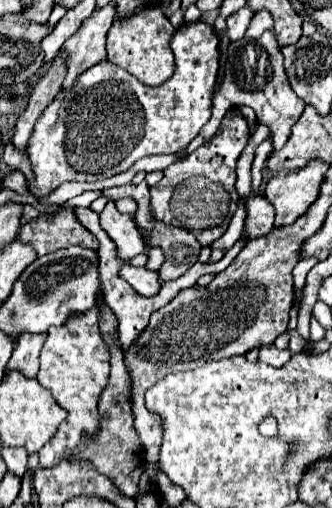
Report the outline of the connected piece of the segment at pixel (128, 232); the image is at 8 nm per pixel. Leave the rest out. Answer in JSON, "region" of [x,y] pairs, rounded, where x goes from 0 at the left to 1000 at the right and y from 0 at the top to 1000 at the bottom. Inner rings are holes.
{"region":[[[328,396],[304,415],[304,447],[352,482],[352,506],[370,514],[401,510],[419,498],[437,498],[431,470],[407,447],[407,431],[395,423],[370,423],[352,415],[346,400]]]}

